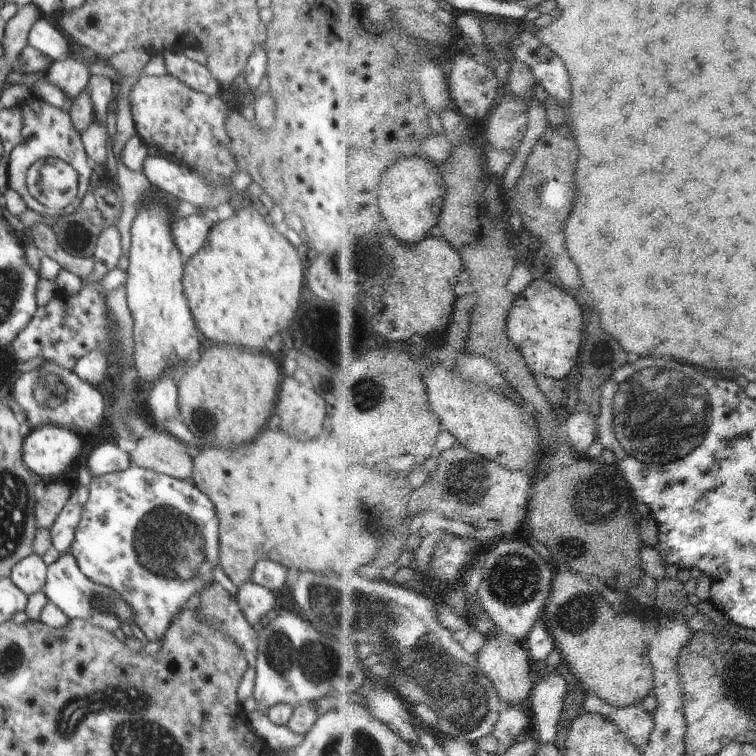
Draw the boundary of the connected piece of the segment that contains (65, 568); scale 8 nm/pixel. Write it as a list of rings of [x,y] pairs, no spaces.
[[[70,553],[62,554],[56,562],[47,566],[45,584],[41,592],[49,602],[58,606],[69,620],[91,621],[107,629],[113,635],[117,628],[121,628],[122,624],[129,623],[131,626],[133,625],[134,614],[130,605],[109,587],[94,583],[84,576],[74,556]]]

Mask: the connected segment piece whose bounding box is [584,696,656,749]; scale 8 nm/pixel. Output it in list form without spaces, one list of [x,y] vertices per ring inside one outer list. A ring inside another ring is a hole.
[[[592,696],[586,700],[584,710],[590,713],[602,713],[608,720],[619,724],[624,734],[639,747],[645,749],[650,744],[656,728],[656,719],[655,715],[645,709],[644,704],[616,708],[607,700]]]

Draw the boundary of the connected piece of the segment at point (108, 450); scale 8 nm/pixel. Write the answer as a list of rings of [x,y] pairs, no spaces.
[[[104,442],[90,450],[86,468],[92,476],[104,476],[126,470],[130,466],[130,461],[129,454],[120,450],[118,445]]]

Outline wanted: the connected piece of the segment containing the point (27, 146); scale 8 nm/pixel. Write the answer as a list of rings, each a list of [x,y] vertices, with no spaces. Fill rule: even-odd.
[[[31,97],[30,99],[24,100],[23,103],[21,103],[19,106],[22,109],[23,123],[21,128],[21,136],[22,138],[24,138],[24,142],[22,142],[22,144],[18,143],[10,151],[10,158],[8,158],[7,169],[7,186],[9,188],[12,188],[12,190],[18,192],[18,194],[20,194],[20,196],[24,199],[24,202],[26,202],[26,205],[29,209],[38,212],[38,214],[45,216],[47,219],[51,221],[54,221],[51,217],[75,213],[76,208],[79,206],[78,204],[80,198],[86,194],[86,191],[92,189],[91,184],[95,182],[95,172],[97,170],[94,166],[89,166],[88,164],[86,150],[82,144],[80,133],[76,130],[76,128],[74,128],[74,124],[72,124],[70,114],[69,112],[66,112],[66,110],[60,110],[60,108],[54,108],[54,106],[41,103],[35,97]]]

